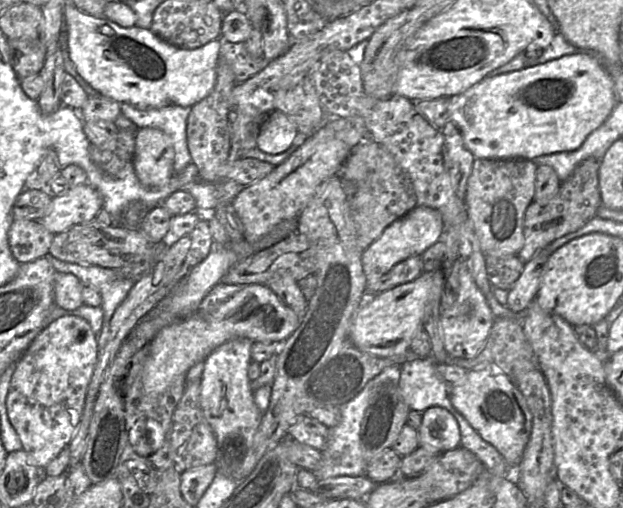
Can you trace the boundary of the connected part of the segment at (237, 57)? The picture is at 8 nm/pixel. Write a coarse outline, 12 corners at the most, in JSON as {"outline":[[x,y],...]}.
{"outline":[[221,40],[219,58],[238,83],[267,65],[248,53],[245,42]]}

